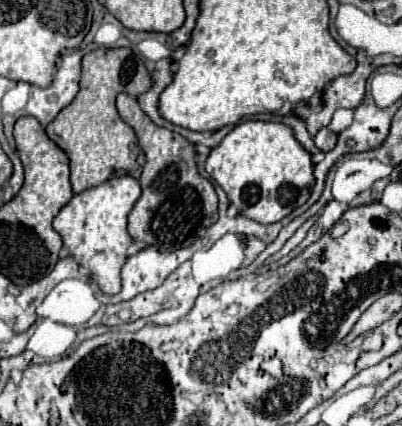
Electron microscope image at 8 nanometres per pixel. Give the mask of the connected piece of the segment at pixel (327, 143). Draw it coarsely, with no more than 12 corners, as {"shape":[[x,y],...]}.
{"shape":[[320,129],[314,143],[320,151],[330,151],[338,135],[330,129]]}

